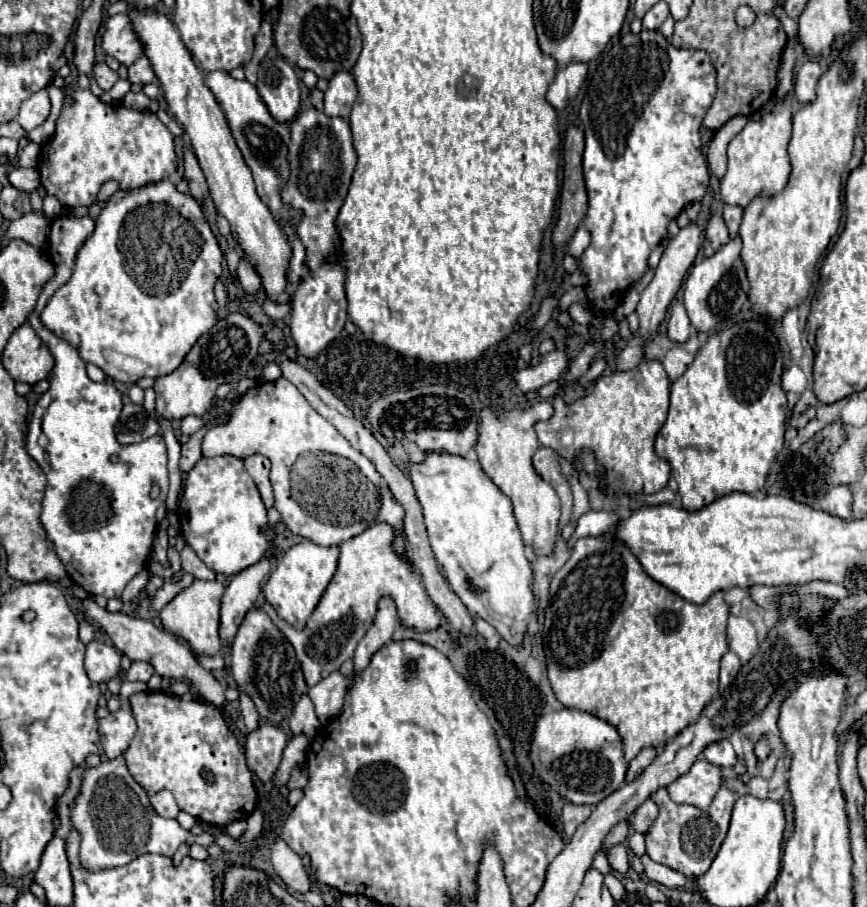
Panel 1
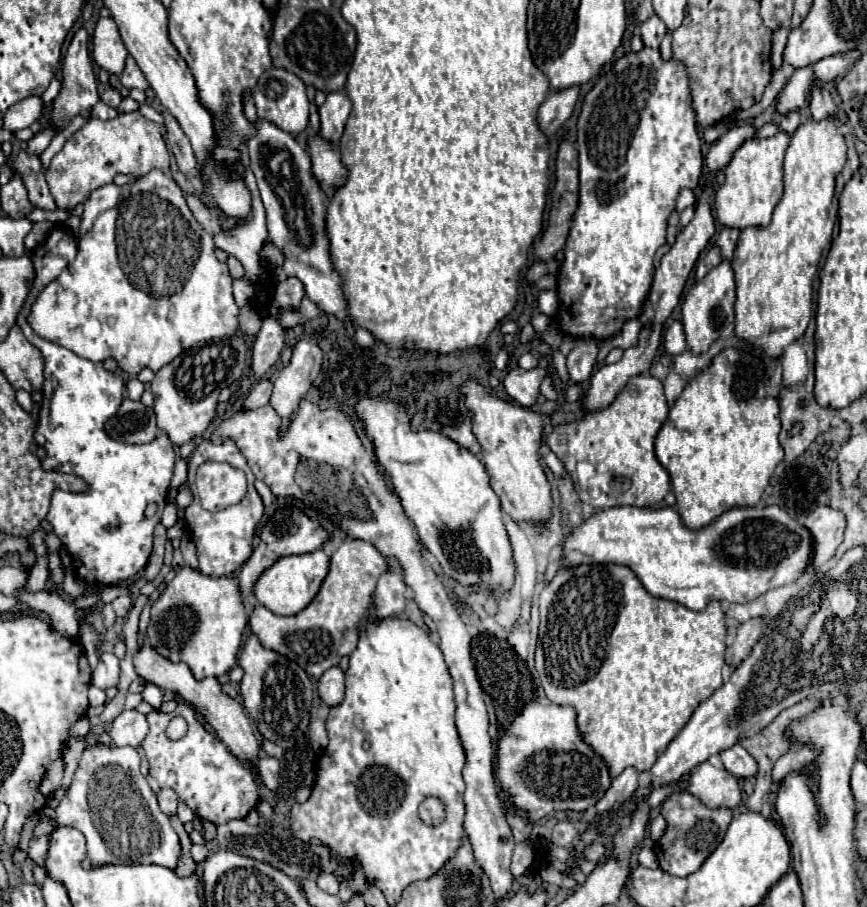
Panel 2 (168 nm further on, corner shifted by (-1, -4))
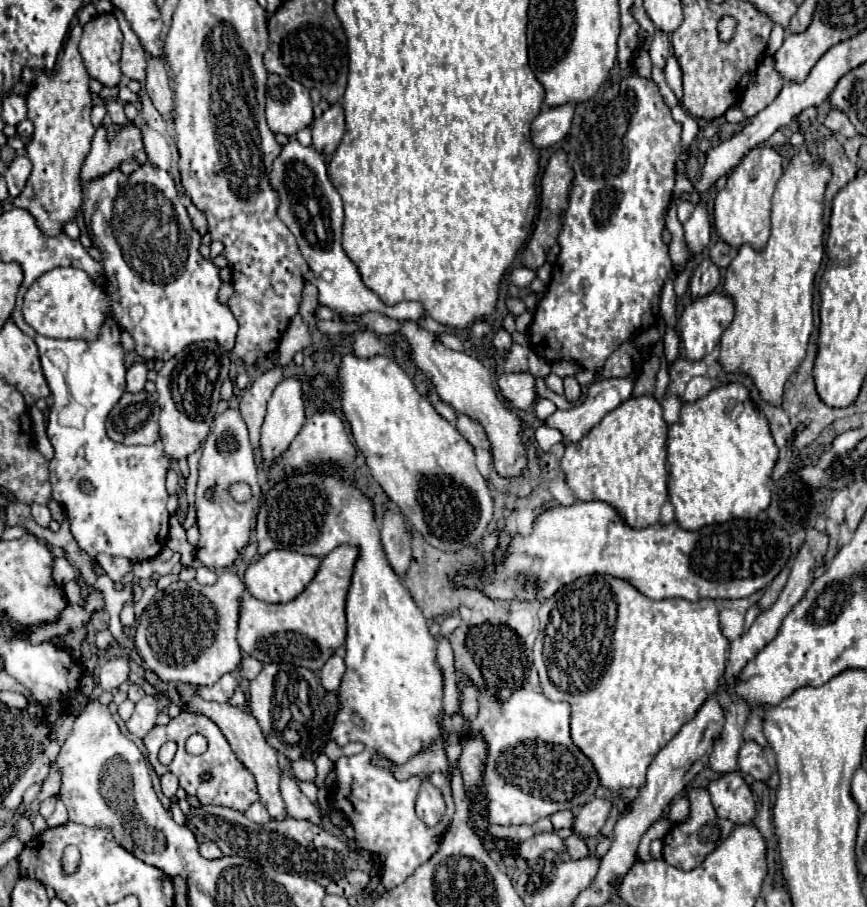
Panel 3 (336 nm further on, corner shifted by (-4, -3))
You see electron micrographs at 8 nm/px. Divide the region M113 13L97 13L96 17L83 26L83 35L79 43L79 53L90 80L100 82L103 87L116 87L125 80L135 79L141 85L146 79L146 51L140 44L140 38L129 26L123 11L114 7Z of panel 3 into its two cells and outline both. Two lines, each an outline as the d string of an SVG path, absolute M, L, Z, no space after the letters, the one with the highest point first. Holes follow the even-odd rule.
M114 7L113 14L118 19L118 24L122 30L123 40L120 56L120 70L125 80L135 79L141 85L146 79L146 51L140 44L140 38L129 26L128 19L125 19L123 11Z
M97 13L96 17L83 26L83 35L79 43L79 53L90 80L100 82L103 87L116 87L124 83L120 70L120 56L123 34L118 19L113 13Z

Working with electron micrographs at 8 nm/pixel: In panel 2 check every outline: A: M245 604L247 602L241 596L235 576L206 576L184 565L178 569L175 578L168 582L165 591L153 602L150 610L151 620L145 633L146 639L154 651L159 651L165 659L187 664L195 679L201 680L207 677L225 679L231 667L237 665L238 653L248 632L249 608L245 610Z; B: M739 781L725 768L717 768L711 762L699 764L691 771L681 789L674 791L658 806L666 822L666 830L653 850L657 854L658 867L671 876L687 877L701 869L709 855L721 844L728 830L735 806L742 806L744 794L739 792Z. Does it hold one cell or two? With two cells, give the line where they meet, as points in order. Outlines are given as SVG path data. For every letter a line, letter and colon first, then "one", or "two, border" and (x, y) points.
A: one
B: two, border (682, 786), (688, 793), (696, 796), (707, 807), (714, 808), (725, 805), (733, 810)

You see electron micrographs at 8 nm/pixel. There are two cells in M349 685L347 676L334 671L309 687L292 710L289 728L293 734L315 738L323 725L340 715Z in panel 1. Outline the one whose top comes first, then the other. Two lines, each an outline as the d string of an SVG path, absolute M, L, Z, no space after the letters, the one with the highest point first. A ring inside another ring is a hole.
M334 671L307 690L322 726L340 715L349 685L350 679L347 676L343 676L340 671Z
M308 693L303 694L292 710L289 728L294 735L306 735L308 739L313 739L321 727L320 720L316 717L314 703Z

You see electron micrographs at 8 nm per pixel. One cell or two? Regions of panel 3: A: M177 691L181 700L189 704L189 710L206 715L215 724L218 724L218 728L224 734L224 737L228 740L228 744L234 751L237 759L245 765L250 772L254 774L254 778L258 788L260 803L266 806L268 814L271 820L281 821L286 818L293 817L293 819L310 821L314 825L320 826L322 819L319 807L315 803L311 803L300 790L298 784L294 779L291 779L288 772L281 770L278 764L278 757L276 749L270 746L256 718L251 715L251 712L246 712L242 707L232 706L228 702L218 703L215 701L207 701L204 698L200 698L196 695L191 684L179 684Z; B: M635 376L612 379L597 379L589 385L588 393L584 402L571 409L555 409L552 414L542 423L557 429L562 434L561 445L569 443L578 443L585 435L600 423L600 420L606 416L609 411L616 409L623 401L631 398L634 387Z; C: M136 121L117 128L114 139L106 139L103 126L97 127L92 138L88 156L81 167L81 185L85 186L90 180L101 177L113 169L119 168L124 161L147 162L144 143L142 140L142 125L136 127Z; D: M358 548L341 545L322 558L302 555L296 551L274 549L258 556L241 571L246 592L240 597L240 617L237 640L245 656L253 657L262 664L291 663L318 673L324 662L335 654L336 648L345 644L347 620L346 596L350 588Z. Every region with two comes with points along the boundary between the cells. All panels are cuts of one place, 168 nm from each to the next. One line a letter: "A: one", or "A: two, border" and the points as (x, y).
A: two, border (284, 772), (280, 777), (279, 791), (286, 812), (289, 815)
B: one
C: one
D: two, border (320, 559), (313, 577), (306, 586), (286, 602), (266, 602), (246, 590)

